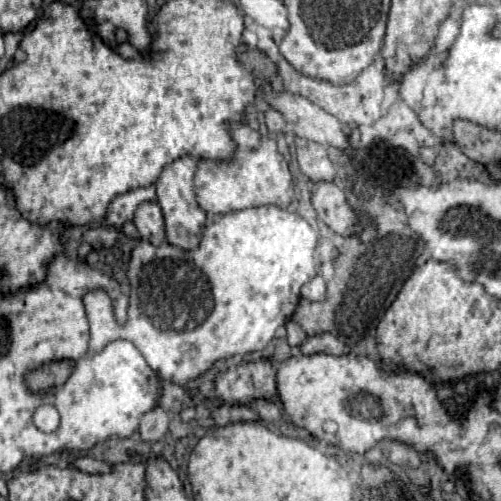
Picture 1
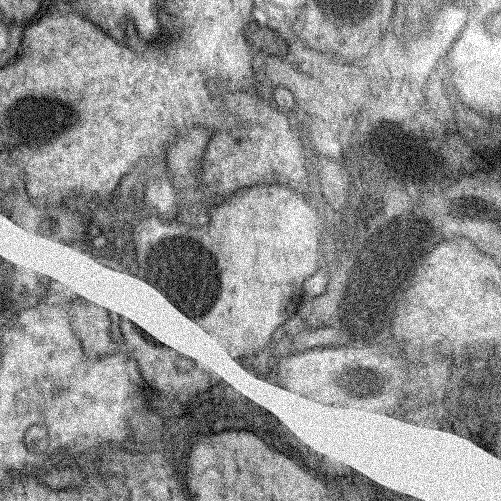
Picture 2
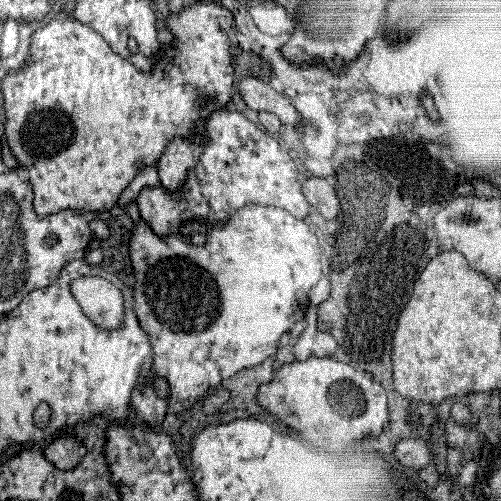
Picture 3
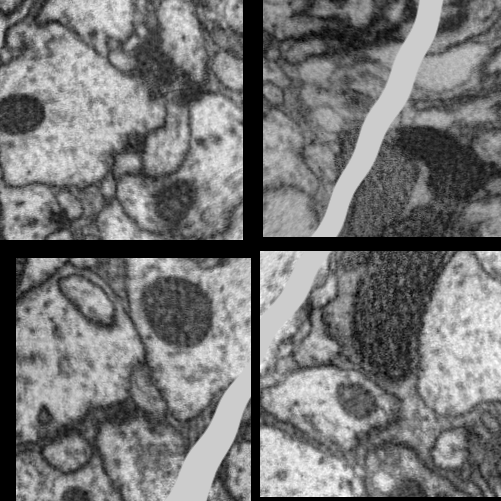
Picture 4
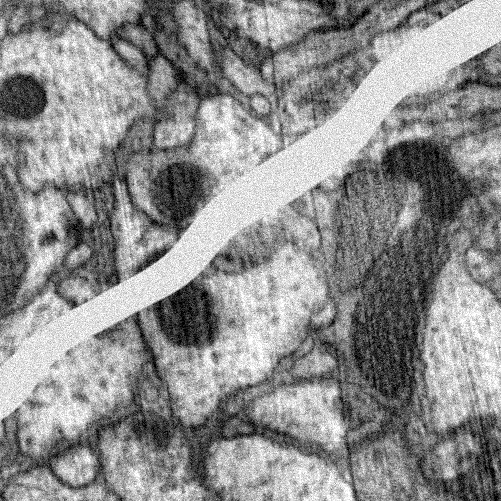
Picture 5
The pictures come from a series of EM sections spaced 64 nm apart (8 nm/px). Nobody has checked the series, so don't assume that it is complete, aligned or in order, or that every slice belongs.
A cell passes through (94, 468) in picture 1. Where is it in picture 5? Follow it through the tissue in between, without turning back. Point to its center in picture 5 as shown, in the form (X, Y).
(77, 466)

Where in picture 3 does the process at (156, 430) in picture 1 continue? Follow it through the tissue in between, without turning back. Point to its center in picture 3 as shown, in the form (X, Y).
(152, 409)

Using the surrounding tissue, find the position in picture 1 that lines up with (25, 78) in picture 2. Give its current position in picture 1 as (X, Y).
(22, 85)

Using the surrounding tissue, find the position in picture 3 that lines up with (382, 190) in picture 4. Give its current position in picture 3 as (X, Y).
(360, 209)

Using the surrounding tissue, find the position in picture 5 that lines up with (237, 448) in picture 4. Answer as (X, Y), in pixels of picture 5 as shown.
(215, 446)

